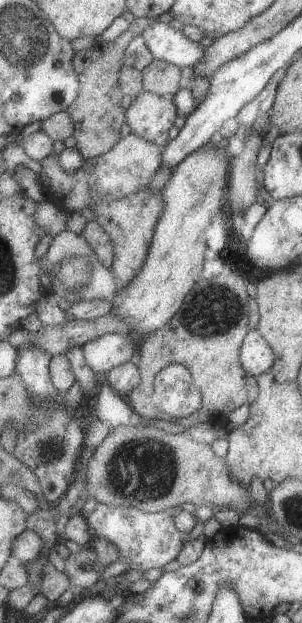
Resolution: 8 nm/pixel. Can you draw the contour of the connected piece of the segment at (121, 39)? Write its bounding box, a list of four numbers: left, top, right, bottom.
[65,17,160,159]

